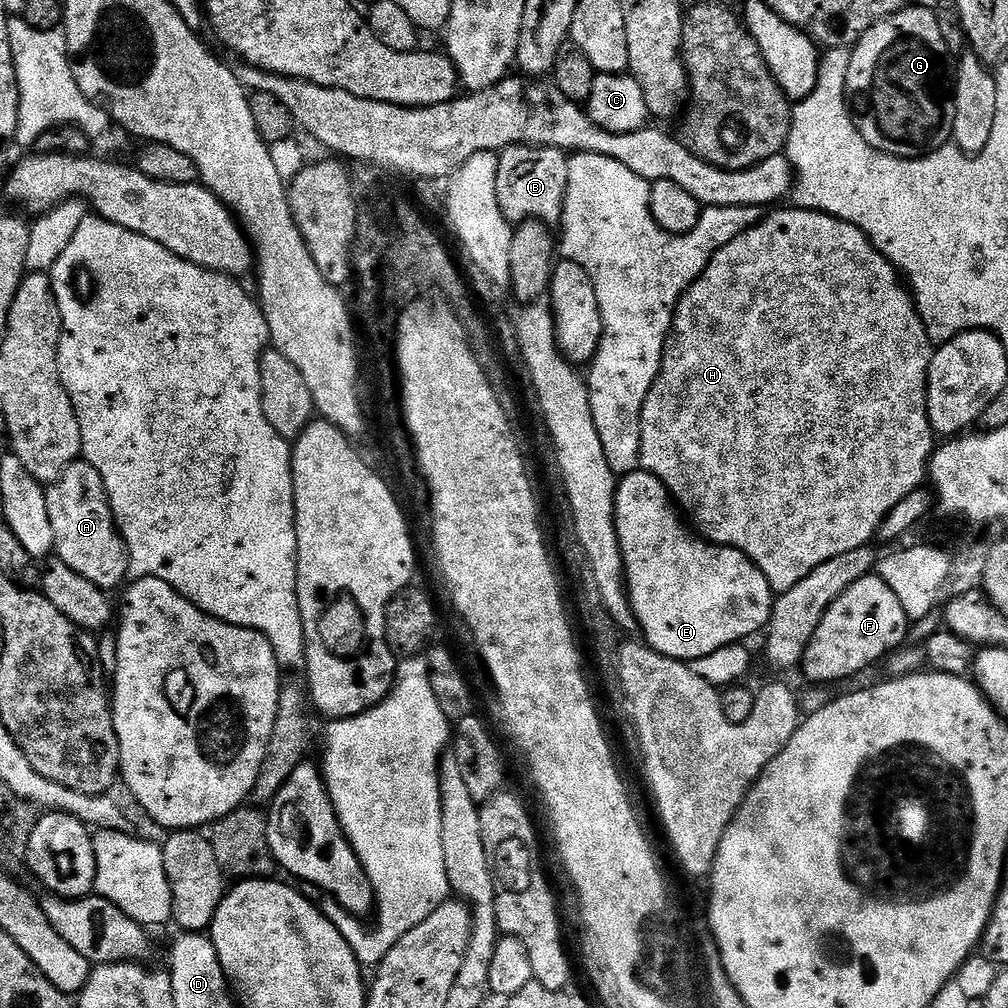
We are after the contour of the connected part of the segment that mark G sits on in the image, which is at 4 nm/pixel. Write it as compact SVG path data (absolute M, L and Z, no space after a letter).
M905 7L894 15L886 17L885 20L879 20L870 30L866 30L866 34L857 40L851 49L852 57L850 58L850 66L846 74L846 90L845 97L848 102L848 111L852 113L852 118L856 122L856 128L862 134L862 138L866 138L868 144L873 144L875 148L881 150L904 150L909 144L912 148L920 148L916 150L924 150L929 146L935 145L940 135L946 132L946 96L944 100L944 91L950 88L950 64L948 68L948 40L944 37L944 28L940 25L940 20L928 8L911 8Z

